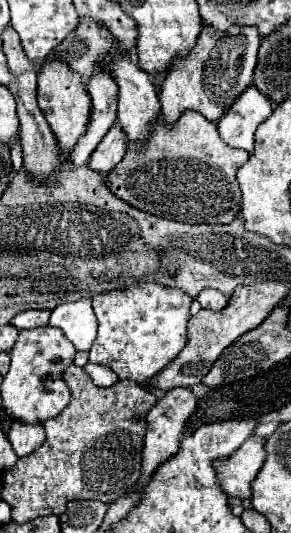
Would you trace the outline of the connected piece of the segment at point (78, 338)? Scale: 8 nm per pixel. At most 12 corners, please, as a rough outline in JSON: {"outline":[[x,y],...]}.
{"outline":[[90,299],[54,308],[50,325],[90,351],[98,331]]}

